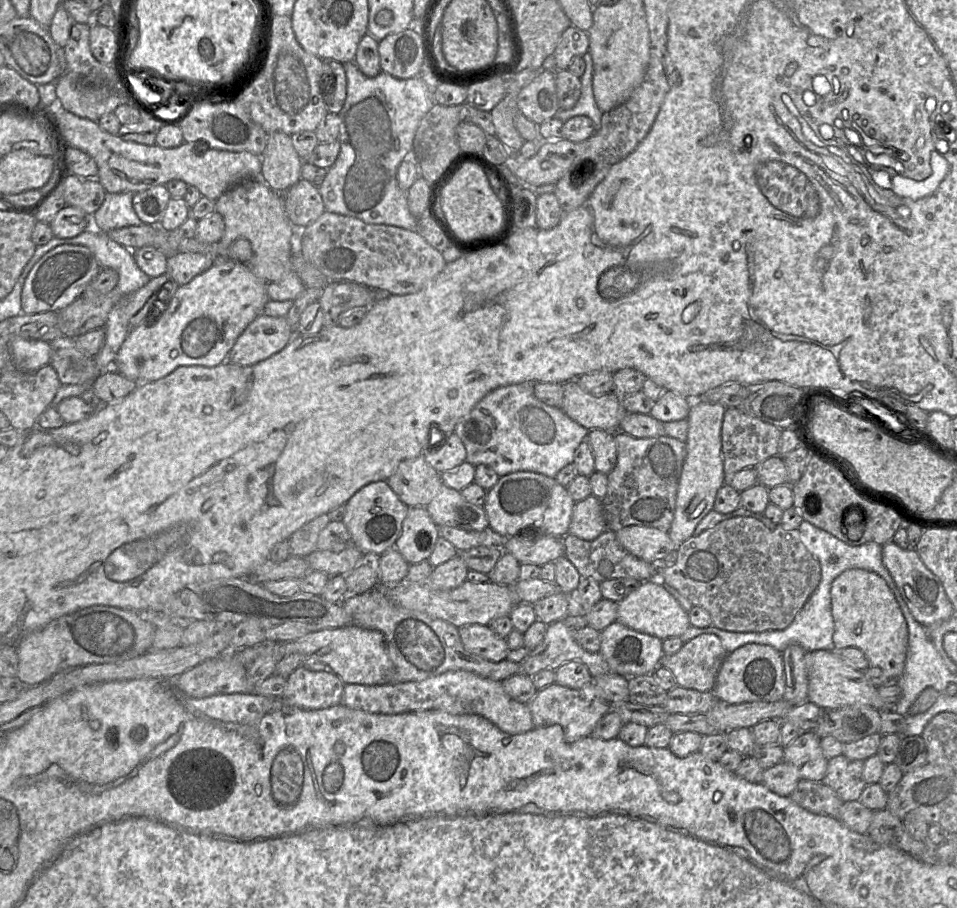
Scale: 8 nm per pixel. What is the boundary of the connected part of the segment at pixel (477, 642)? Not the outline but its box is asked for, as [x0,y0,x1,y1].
[458,624,509,662]

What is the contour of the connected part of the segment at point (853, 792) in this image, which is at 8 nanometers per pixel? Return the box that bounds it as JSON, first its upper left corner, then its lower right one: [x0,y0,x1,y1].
[821,754,868,802]

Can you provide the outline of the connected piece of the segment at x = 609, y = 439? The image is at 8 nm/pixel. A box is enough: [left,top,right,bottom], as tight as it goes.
[585,429,617,475]

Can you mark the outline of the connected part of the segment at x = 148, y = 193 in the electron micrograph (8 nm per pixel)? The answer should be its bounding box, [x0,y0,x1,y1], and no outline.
[132,185,171,227]

